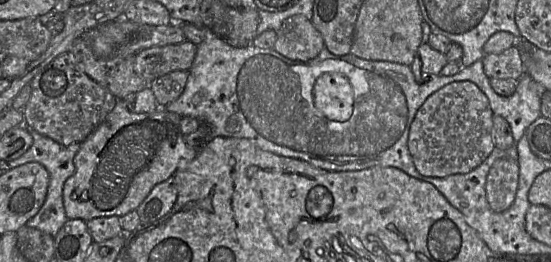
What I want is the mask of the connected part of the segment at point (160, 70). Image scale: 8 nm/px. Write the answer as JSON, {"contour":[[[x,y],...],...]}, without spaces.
{"contour":[[[185,40],[180,44],[156,46],[135,56],[135,72],[151,82],[173,71],[189,71],[197,52],[197,46]]]}

